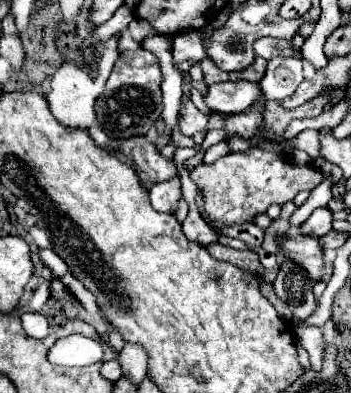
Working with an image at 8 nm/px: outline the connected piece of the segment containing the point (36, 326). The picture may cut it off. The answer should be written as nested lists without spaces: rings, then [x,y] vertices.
[[[24,312],[20,316],[24,330],[28,332],[30,337],[35,339],[43,339],[49,333],[49,324],[42,314],[34,314],[34,312]]]

